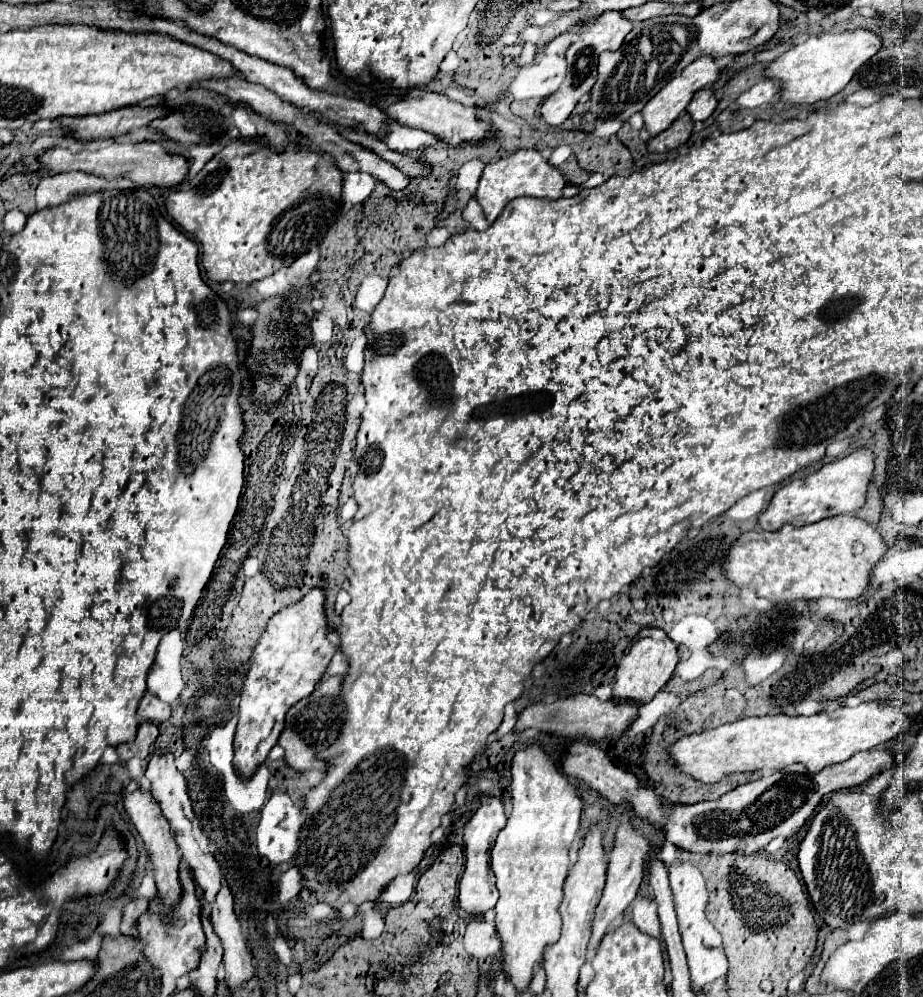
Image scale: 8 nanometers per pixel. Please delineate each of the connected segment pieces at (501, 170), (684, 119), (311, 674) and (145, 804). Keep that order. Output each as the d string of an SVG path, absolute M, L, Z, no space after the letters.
M519 150L511 156L505 156L497 162L491 162L485 166L483 176L479 180L479 188L475 192L475 198L483 206L485 218L489 224L495 222L495 218L503 212L503 208L519 196L531 196L531 198L549 198L557 200L563 196L565 178L557 168L553 168L537 150Z
M683 114L665 132L657 134L655 138L651 138L647 142L647 148L649 148L651 154L661 154L665 150L679 148L681 144L685 144L689 140L691 130L693 130L693 120L689 118L689 114Z
M315 588L297 604L279 610L267 622L267 628L261 632L259 640L253 644L251 666L241 690L239 722L233 740L233 770L243 780L249 780L265 762L267 754L277 744L279 734L283 732L287 710L315 690L315 684L337 652L337 648L327 640L329 630L323 612L323 600L325 594Z
M139 788L139 790L123 790L123 796L125 796L125 810L129 812L129 818L131 822L135 824L137 832L141 834L141 838L145 840L145 846L151 854L151 862L153 862L153 878L155 878L155 884L157 884L157 892L159 892L159 898L161 902L167 906L173 906L179 902L181 898L181 884L179 884L179 874L177 874L177 868L179 868L179 852L177 852L177 844L169 832L169 822L163 818L161 810L159 810L159 804L155 802L155 798L151 796L151 792Z

